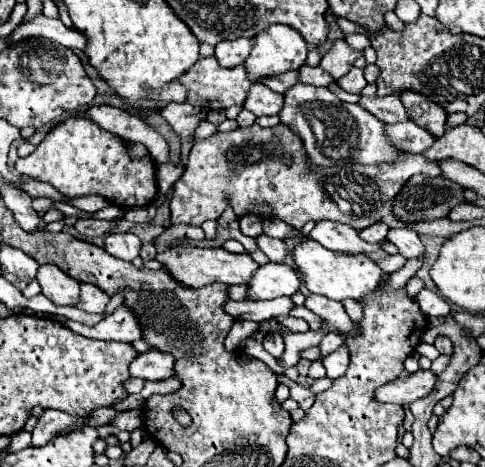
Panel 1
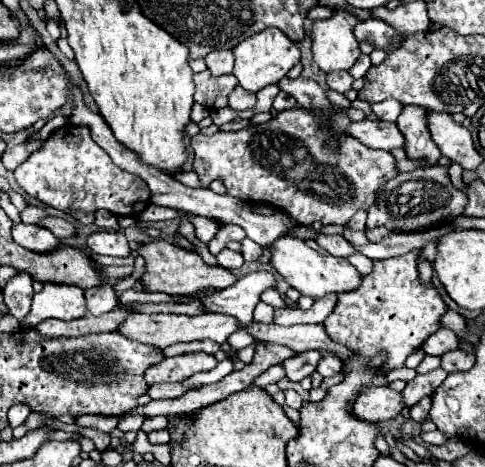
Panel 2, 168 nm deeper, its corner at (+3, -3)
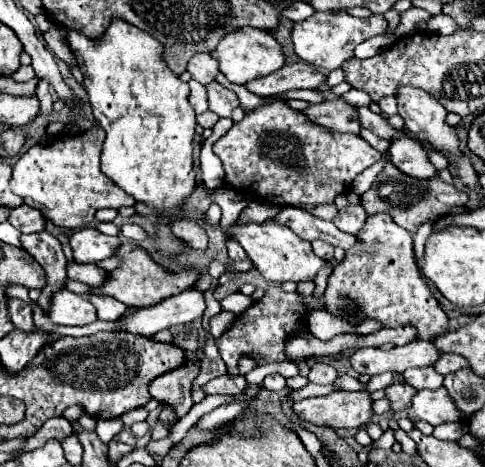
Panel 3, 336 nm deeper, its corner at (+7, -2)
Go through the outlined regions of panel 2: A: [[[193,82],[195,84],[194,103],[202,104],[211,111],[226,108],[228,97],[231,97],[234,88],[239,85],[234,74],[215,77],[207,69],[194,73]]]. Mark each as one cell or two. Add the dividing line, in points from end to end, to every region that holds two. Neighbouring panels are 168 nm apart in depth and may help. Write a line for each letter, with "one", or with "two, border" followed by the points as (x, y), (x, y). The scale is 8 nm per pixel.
A: one

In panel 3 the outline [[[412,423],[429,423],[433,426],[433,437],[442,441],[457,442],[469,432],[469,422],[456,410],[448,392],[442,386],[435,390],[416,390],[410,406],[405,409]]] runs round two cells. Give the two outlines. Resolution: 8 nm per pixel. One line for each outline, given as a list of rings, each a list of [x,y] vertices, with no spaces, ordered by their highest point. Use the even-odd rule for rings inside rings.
[[[442,386],[435,390],[416,390],[410,406],[405,409],[412,423],[425,422],[436,428],[444,423],[464,421],[466,418],[456,410],[448,392]]]
[[[468,419],[437,425],[436,428],[433,428],[433,437],[442,441],[457,442],[462,436],[466,435],[466,432],[469,432],[469,422],[466,423],[467,421]]]

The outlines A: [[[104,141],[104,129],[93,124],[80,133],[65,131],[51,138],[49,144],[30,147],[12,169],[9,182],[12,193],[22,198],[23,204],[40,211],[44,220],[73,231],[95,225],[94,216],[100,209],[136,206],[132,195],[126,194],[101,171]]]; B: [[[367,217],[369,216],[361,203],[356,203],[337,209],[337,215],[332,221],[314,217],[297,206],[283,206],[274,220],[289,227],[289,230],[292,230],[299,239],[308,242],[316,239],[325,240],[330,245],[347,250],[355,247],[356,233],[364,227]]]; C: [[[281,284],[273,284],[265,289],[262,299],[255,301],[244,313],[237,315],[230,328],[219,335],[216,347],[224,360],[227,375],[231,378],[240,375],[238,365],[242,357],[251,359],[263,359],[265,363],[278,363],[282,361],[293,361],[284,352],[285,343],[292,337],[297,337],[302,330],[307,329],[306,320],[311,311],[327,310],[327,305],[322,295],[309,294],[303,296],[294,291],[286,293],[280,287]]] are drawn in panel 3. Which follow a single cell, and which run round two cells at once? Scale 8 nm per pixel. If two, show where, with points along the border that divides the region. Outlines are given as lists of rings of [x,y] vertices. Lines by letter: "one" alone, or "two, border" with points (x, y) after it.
A: one
B: two, border (332, 221), (339, 230), (354, 236)
C: one

